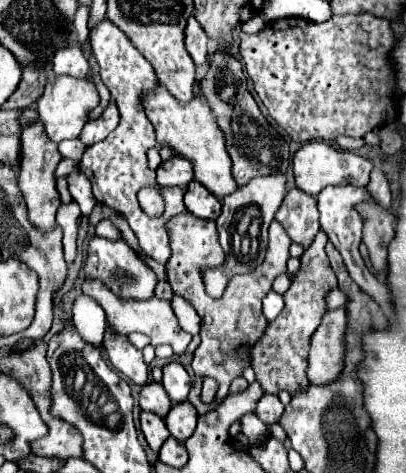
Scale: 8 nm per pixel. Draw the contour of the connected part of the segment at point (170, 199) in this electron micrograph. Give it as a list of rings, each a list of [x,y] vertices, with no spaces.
[[[108,18],[98,22],[94,28],[90,28],[90,44],[92,52],[100,64],[100,76],[104,84],[108,86],[112,100],[118,106],[120,112],[120,122],[118,126],[102,140],[86,148],[82,160],[80,160],[80,170],[92,180],[92,192],[94,198],[112,210],[120,212],[130,228],[134,230],[140,248],[156,262],[166,264],[170,256],[170,246],[168,246],[168,232],[164,228],[164,222],[168,222],[168,216],[176,216],[180,212],[186,212],[186,206],[182,202],[184,192],[180,188],[160,188],[164,192],[166,200],[166,212],[160,218],[150,218],[142,212],[136,192],[144,184],[156,184],[156,172],[148,168],[148,158],[146,152],[156,146],[156,136],[150,120],[146,118],[144,106],[140,104],[140,96],[150,92],[156,84],[156,74],[150,66],[150,62],[134,48],[130,38]]]

